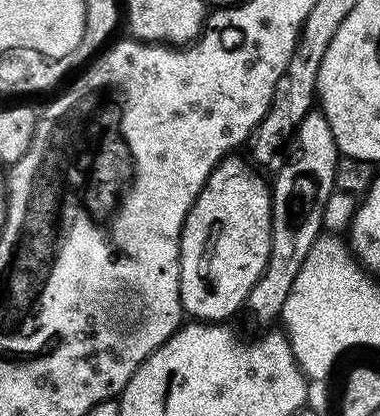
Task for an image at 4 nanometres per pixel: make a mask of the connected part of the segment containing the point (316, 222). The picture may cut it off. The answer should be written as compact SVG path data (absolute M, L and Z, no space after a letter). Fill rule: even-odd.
M319 109L309 111L293 135L285 163L275 173L274 179L277 180L271 183L271 253L247 300L247 311L253 314L261 329L272 328L280 320L283 305L287 305L287 293L291 293L291 285L295 285L295 276L299 269L303 269L311 245L315 245L318 235L322 234L325 210L329 207L329 198L335 195L338 160L339 152L331 125L327 125L327 117Z

